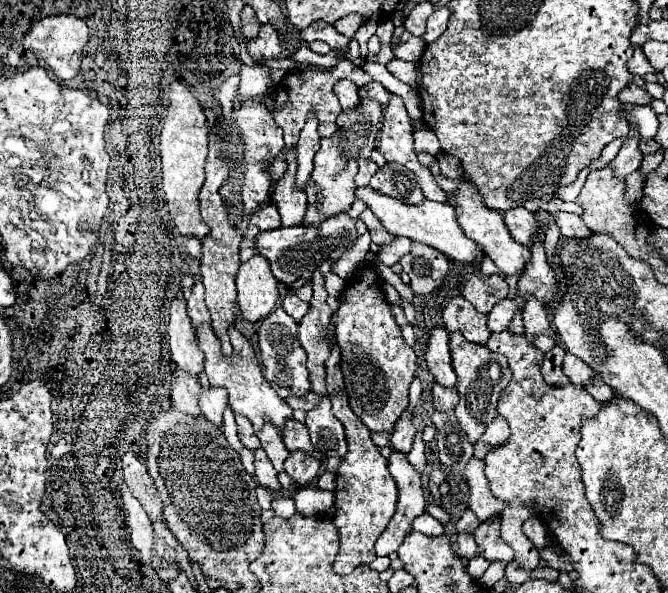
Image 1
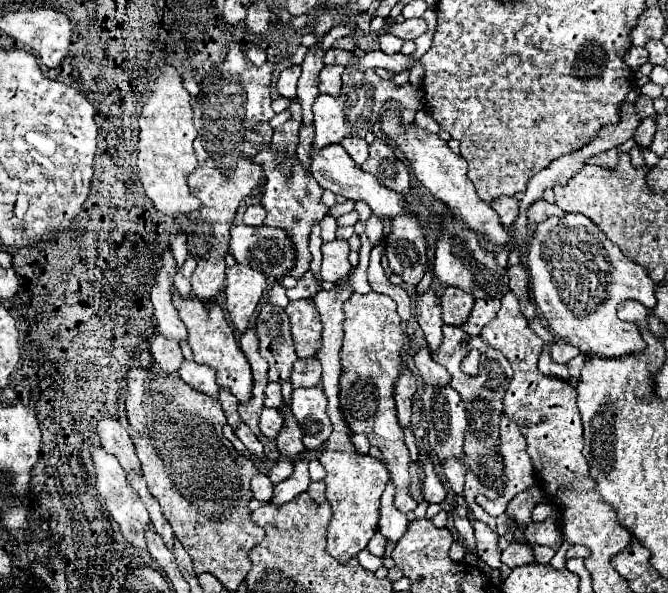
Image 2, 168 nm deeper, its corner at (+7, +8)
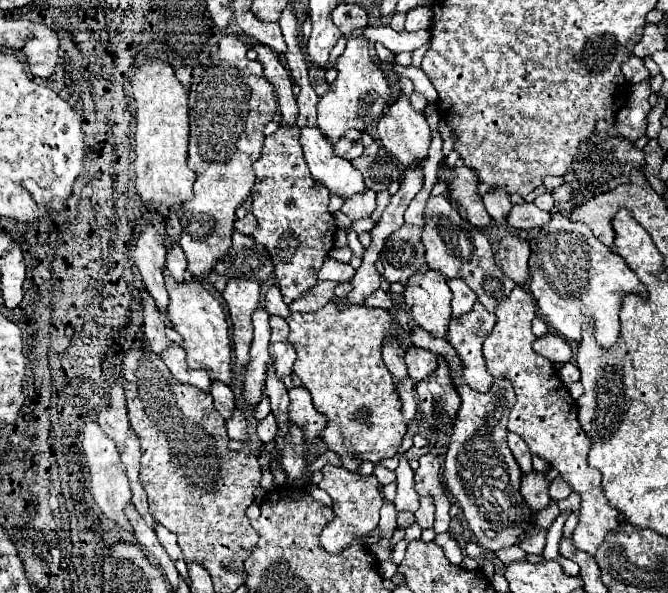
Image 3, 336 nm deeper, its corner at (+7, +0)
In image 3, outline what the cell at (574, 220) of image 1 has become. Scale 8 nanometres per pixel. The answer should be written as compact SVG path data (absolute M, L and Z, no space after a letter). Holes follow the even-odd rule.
M522 203L512 205L510 213L506 215L506 221L514 229L532 229L532 227L544 227L550 221L550 215L538 209L534 203Z

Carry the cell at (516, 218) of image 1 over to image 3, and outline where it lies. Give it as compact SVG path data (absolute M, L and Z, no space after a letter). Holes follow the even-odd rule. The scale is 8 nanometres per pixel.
M494 187L494 189L490 189L482 199L484 199L484 205L486 205L488 215L490 215L494 221L498 221L498 223L506 221L506 215L508 215L508 211L510 211L510 207L512 207L510 197L506 195L506 191L502 191L500 187Z

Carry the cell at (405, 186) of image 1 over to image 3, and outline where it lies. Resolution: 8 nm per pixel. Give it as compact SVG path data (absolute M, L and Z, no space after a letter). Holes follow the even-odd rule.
M376 141L364 147L364 153L352 159L352 165L362 173L366 187L372 191L384 191L400 177L400 163Z

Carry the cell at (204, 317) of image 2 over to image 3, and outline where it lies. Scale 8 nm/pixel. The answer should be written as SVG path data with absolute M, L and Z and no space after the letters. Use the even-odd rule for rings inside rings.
M164 269L164 281L170 295L170 303L166 307L166 317L170 319L172 327L182 335L182 349L186 351L186 361L192 369L208 371L210 379L224 381L230 385L232 379L232 349L228 339L228 323L222 311L222 305L204 289L204 285L190 277L184 283L172 279L168 269Z

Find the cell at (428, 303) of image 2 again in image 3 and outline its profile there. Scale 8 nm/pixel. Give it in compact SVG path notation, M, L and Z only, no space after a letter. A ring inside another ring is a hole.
M428 269L408 279L404 301L410 305L414 323L430 331L434 337L444 337L452 317L452 291L440 271Z

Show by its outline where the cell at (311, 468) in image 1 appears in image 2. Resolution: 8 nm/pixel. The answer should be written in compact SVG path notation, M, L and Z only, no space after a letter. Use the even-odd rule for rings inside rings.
M284 405L282 411L286 411L286 417L290 419L290 427L286 427L286 431L282 431L282 435L278 435L276 439L276 445L278 445L278 451L280 455L288 457L288 459L298 459L306 447L302 445L302 431L294 419L294 415L290 415L290 409Z

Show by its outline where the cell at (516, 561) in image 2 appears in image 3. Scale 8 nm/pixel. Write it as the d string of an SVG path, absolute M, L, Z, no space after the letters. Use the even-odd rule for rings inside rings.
M506 547L506 549L500 549L496 553L496 557L504 563L504 565L510 565L512 561L520 561L520 559L526 559L526 553L520 549L520 547Z

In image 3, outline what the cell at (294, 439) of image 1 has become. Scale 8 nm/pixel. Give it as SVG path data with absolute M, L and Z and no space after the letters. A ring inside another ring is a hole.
M272 413L266 415L266 417L258 423L258 429L256 429L256 433L258 433L258 437L260 437L262 443L270 443L270 441L274 441L276 431L278 431L278 423L276 423L276 419L274 419Z

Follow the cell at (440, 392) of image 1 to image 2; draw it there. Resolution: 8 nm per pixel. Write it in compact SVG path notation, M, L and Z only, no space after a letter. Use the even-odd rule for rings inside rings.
M428 349L416 351L414 363L416 363L416 367L420 369L420 375L422 375L422 379L424 379L426 385L444 387L444 385L450 383L448 371L446 371L442 365L438 365L438 363L430 357L430 351L428 351Z

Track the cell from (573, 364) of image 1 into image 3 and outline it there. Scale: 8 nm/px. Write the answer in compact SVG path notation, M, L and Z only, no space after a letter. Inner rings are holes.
M552 333L538 337L532 343L532 349L538 355L550 359L552 363L568 363L568 361L572 361L572 347L570 347L570 343L566 339L562 339L562 337L558 337L558 335L552 335Z

